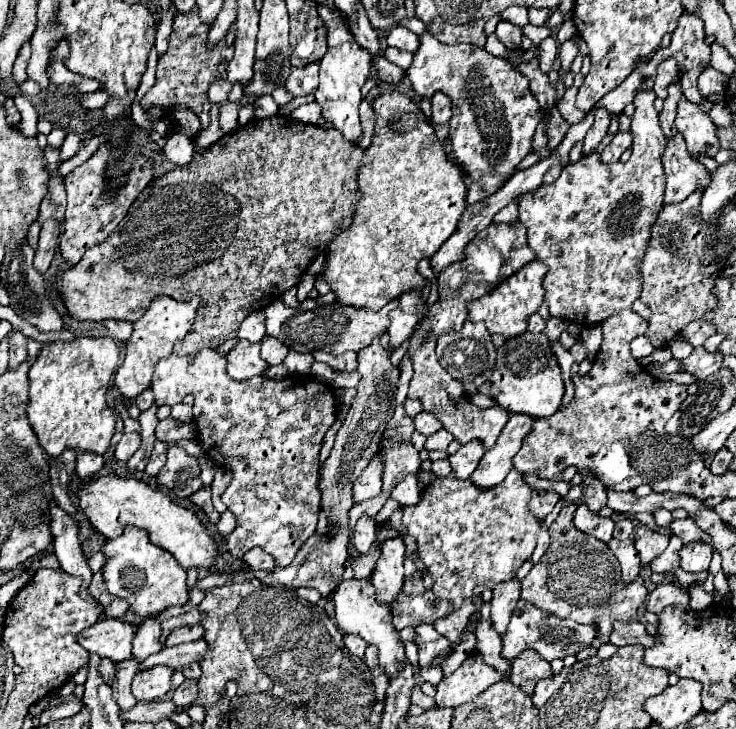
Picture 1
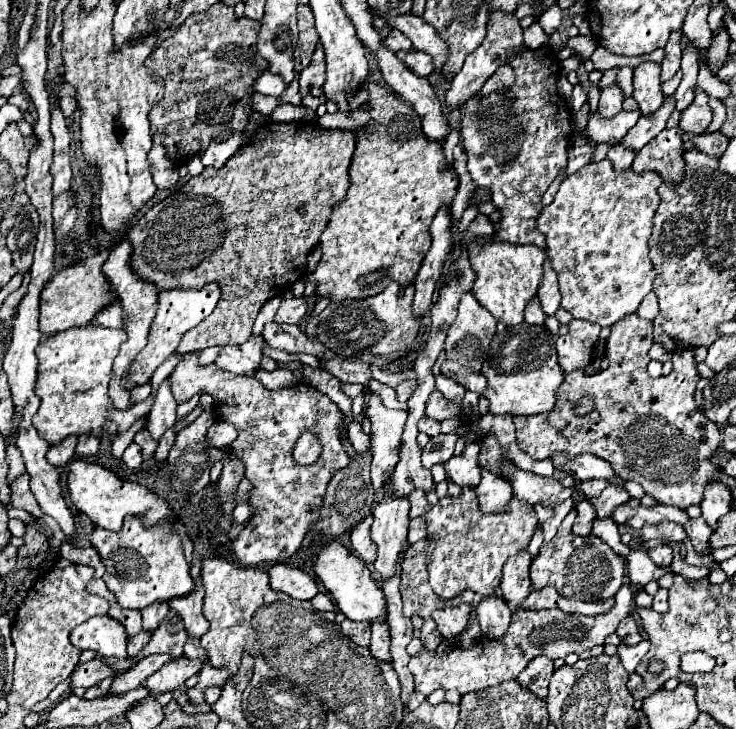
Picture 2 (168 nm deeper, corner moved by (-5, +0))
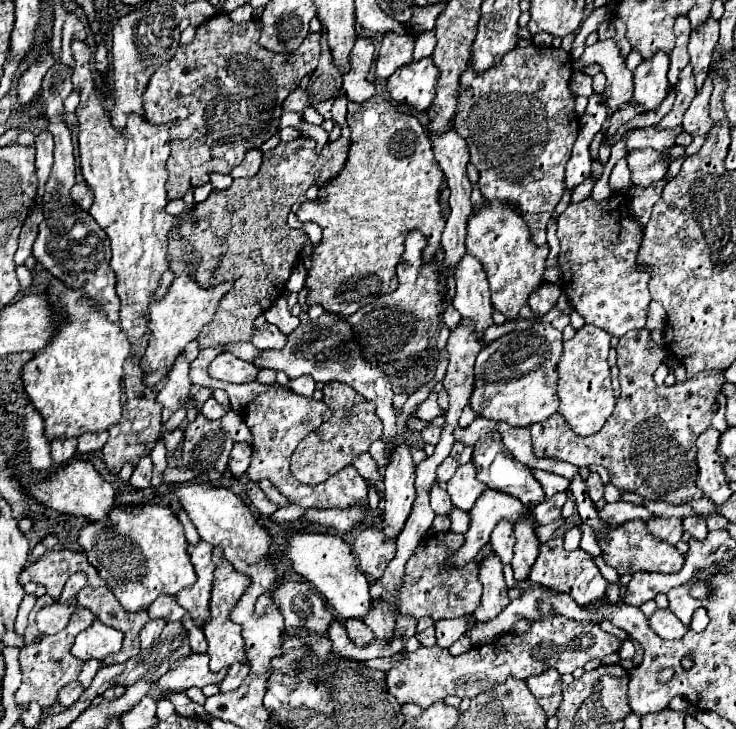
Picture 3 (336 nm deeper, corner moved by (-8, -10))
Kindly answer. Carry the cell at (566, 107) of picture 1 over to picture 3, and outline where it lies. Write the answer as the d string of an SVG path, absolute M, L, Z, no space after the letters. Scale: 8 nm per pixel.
M655 126L649 128L639 128L635 132L629 134L627 140L627 150L635 150L635 148L655 148L655 150L667 150L675 146L675 138L683 132L681 126L673 128L673 130L659 130Z

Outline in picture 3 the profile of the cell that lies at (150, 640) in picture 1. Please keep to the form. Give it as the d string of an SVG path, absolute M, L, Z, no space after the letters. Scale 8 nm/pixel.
M159 596L159 600L155 600L155 604L151 604L151 608L149 608L151 618L163 616L163 618L167 618L167 622L175 622L183 614L185 614L185 608L181 608L173 596Z

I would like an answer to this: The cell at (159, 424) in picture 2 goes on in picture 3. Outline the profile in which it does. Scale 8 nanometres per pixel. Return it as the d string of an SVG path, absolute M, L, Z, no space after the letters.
M183 354L177 356L173 368L169 370L169 378L163 390L157 394L157 402L163 404L163 420L169 420L171 414L179 410L189 396L189 388L191 388L189 366L191 362Z

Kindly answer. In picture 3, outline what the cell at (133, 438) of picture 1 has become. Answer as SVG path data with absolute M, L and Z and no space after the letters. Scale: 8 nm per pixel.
M149 456L141 458L141 462L135 466L133 476L131 476L131 486L135 488L149 488L151 486L151 472L153 472L153 462Z

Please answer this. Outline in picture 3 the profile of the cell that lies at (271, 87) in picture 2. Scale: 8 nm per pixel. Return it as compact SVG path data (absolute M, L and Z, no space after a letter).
M297 86L297 88L287 96L287 100L283 102L283 108L285 108L285 110L293 110L293 112L303 112L309 104L311 104L311 102L309 102L307 92L305 92L301 86Z

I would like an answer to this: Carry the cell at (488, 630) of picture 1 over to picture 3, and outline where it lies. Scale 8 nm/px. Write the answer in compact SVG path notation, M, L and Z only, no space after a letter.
M491 552L487 558L483 558L479 564L479 580L483 584L483 596L481 606L473 612L477 622L487 622L499 616L503 608L509 604L507 596L507 584L503 578L503 562L495 552Z

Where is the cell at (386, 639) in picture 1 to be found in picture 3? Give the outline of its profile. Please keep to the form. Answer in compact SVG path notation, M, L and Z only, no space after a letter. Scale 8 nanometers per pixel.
M289 532L287 534L287 556L293 570L309 580L319 594L329 602L329 606L343 618L365 618L371 612L373 598L369 596L369 580L357 568L357 558L353 556L347 542L335 534L315 534L315 532Z

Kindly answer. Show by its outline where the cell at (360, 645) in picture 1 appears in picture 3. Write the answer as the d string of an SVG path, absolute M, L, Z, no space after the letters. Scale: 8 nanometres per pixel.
M347 620L345 622L345 628L347 628L347 634L349 638L355 642L355 644L369 644L375 636L371 632L371 628L363 622L363 620Z

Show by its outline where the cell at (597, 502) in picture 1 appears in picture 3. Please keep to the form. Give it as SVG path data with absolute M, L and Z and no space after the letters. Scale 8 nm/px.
M591 472L591 476L587 478L587 486L589 486L589 496L593 502L599 502L603 498L603 482L599 478L597 472Z

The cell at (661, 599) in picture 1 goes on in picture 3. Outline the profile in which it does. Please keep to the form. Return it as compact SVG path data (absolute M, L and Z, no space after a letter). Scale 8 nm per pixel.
M657 610L651 618L649 618L649 626L667 640L675 640L679 636L685 634L683 624L679 624L677 616L671 610Z

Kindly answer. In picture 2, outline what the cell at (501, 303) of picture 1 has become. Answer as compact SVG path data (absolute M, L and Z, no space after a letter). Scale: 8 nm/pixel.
M496 240L480 242L480 246L472 248L470 262L476 270L476 282L472 288L474 298L490 310L490 314L504 322L506 326L518 326L524 322L524 308L530 300L536 298L538 286L544 276L544 258L546 250L538 246L516 246L516 244L502 244Z

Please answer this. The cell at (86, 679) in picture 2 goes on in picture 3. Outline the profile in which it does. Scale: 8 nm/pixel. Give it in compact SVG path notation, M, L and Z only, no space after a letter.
M71 682L71 684L67 684L63 690L59 690L59 698L57 698L57 702L59 702L61 706L69 708L71 704L75 704L75 702L79 700L81 692L83 692L83 686L81 686L79 682Z

